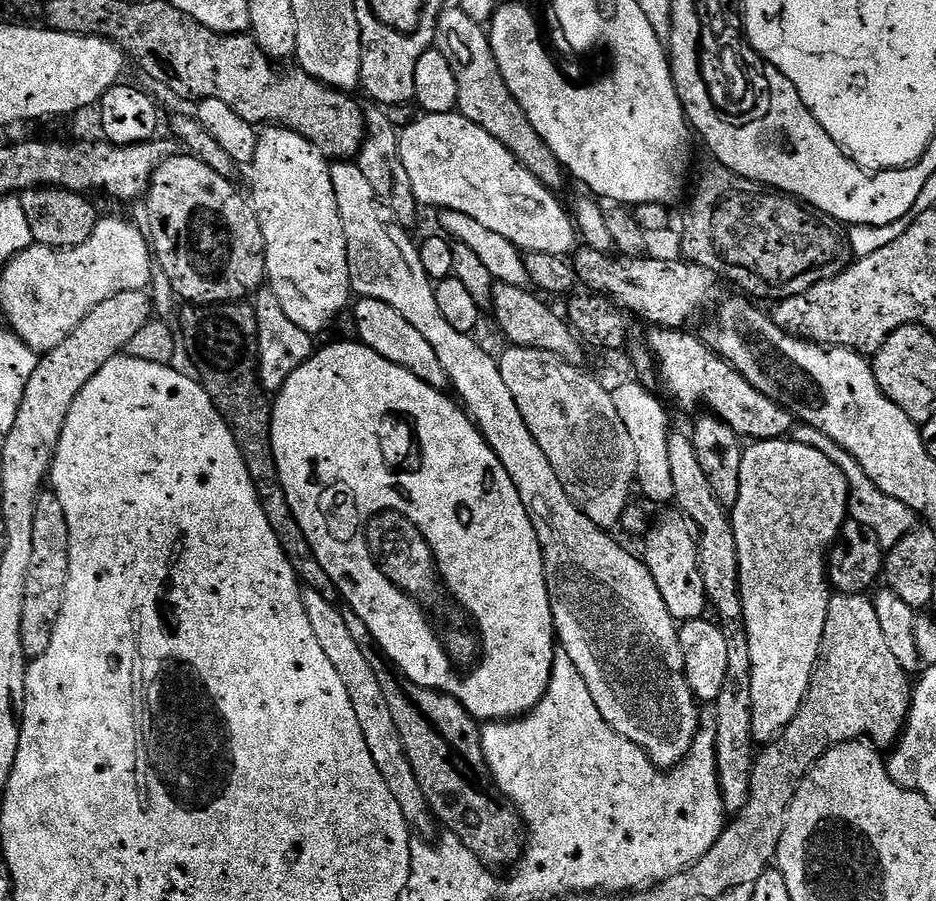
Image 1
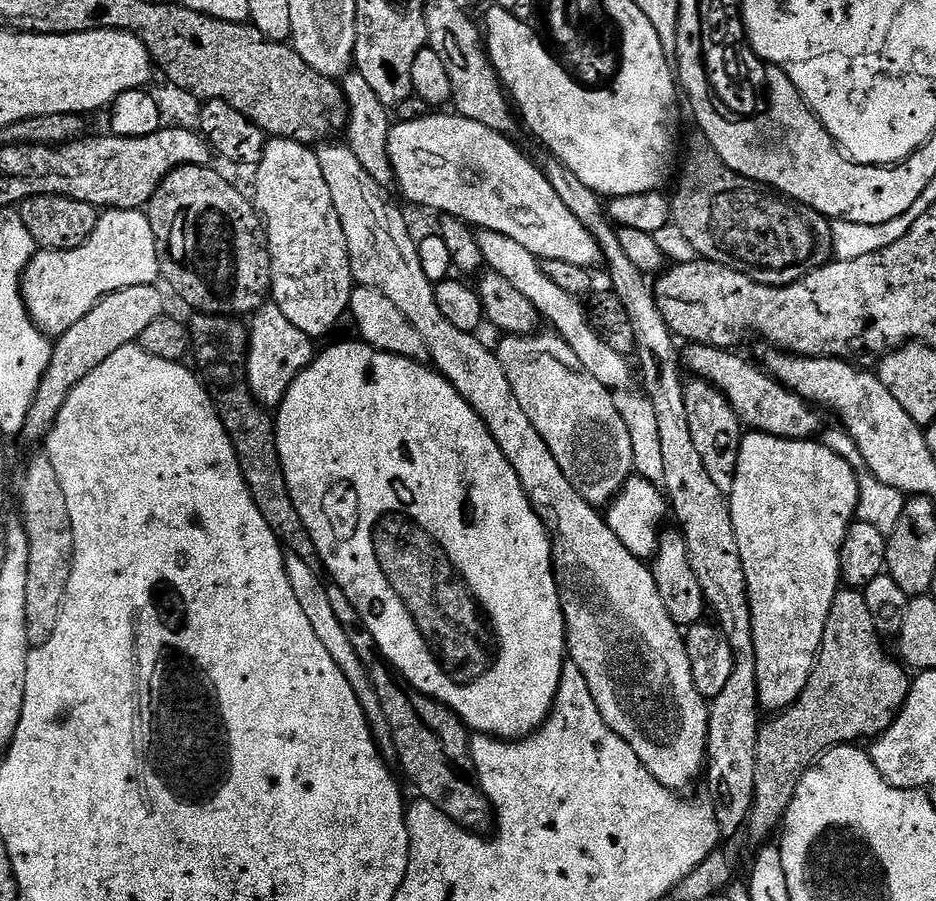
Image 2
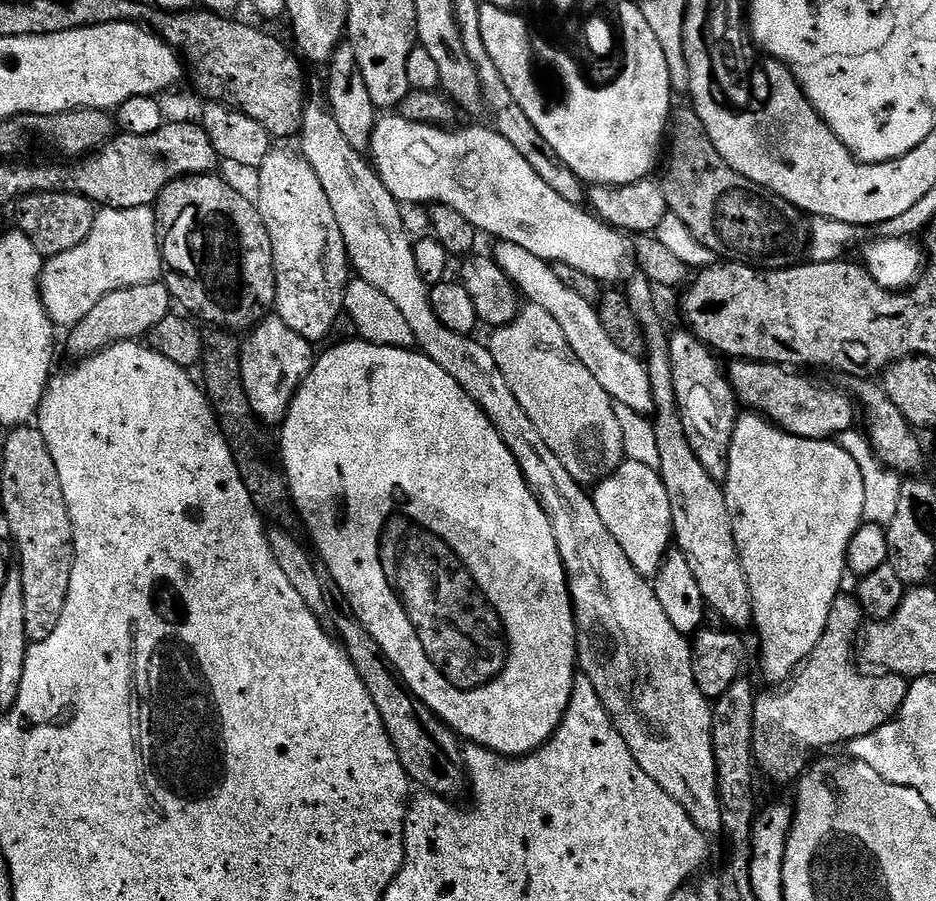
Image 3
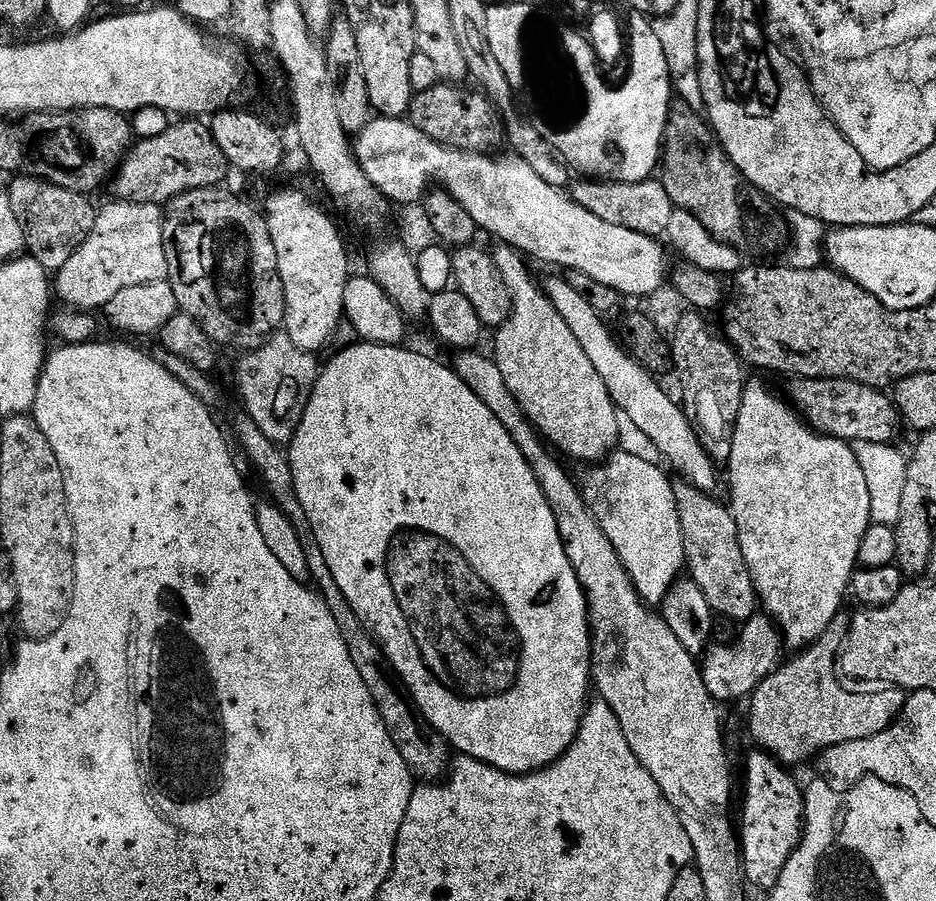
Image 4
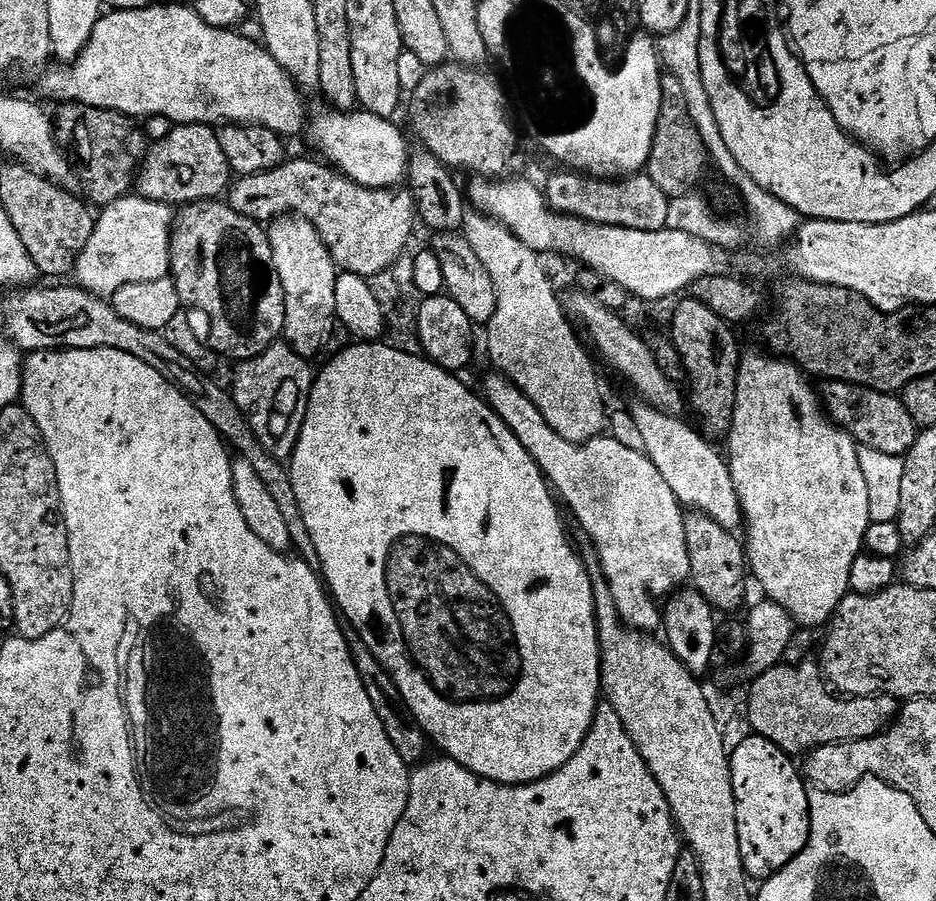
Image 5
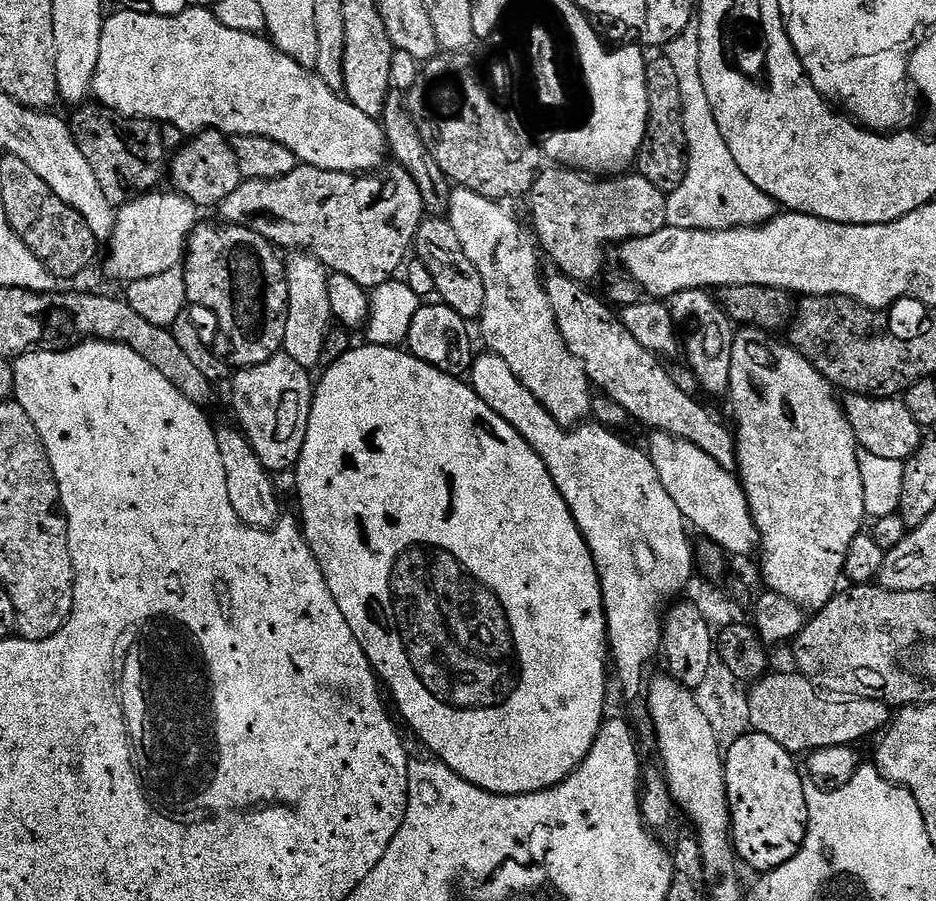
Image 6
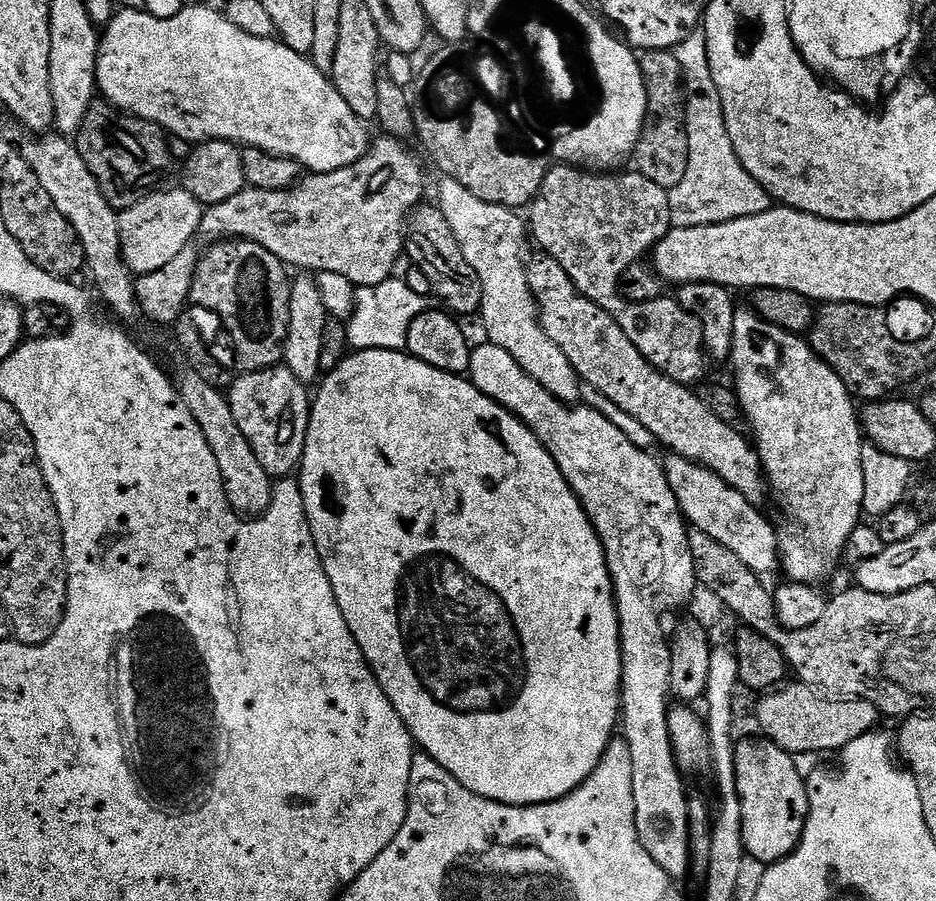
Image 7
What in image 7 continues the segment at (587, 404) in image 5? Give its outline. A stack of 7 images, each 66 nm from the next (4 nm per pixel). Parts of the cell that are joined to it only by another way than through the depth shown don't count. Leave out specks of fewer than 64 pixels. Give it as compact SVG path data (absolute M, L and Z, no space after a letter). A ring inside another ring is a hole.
M447 178L441 181L439 210L446 222L450 222L450 230L454 230L454 238L458 238L466 262L474 266L474 274L478 274L478 282L482 282L478 320L484 323L484 332L488 335L485 337L494 346L502 346L502 350L511 354L518 366L522 366L522 370L526 370L536 382L546 386L554 398L565 402L579 401L576 399L582 389L580 377L576 375L574 366L570 366L570 358L558 350L555 342L550 342L550 334L546 334L540 324L540 309L530 290L528 264L524 260L525 221L523 224L511 208L474 198L462 182Z

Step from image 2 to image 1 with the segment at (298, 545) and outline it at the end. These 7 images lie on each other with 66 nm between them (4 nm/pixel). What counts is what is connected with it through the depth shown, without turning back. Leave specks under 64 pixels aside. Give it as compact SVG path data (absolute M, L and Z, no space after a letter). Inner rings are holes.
M248 302L234 304L202 304L185 307L184 332L182 328L182 344L188 347L192 355L192 364L196 367L195 375L200 385L210 394L220 416L230 426L234 434L234 442L238 442L238 450L246 462L246 470L250 470L250 478L254 482L254 490L260 499L262 510L266 510L266 518L270 522L270 530L278 534L278 542L286 554L286 558L296 569L297 577L304 578L307 572L322 573L322 562L314 554L306 534L302 534L302 526L298 526L298 518L294 518L294 510L290 510L290 502L286 502L286 490L282 490L282 478L278 478L278 462L274 462L274 446L272 445L272 404L269 393L260 384L260 347L258 346L258 318L255 307Z

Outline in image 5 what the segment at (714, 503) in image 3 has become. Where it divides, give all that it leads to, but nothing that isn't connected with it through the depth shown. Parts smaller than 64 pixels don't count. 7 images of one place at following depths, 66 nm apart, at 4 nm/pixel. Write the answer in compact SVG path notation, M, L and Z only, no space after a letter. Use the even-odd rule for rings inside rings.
M689 511L684 518L686 526L686 546L690 550L691 587L700 592L722 614L736 614L740 607L745 607L744 599L748 596L748 580L750 584L750 569L746 563L746 548L741 537L735 532L728 532L704 512Z

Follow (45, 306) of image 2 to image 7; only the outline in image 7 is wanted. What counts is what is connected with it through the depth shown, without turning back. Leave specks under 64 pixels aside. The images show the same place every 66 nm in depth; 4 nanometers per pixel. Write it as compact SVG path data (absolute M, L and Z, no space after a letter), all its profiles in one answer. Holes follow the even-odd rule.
M183 186L171 188L157 190L145 200L138 201L133 208L125 208L119 213L120 247L124 253L124 263L137 277L150 274L154 270L162 270L166 262L171 262L193 243L196 231L201 231L205 205Z

